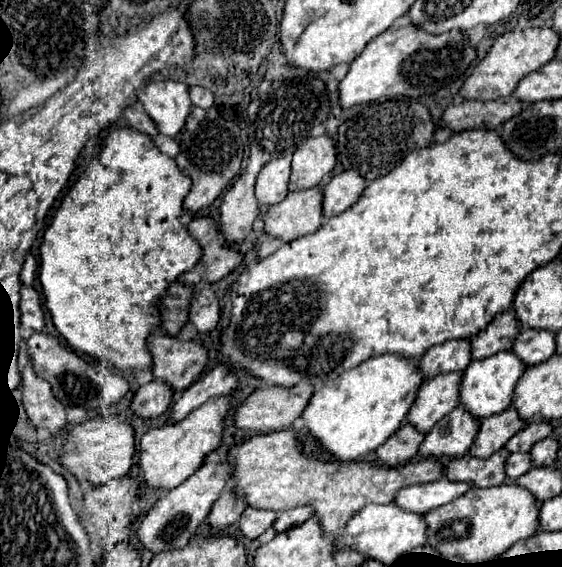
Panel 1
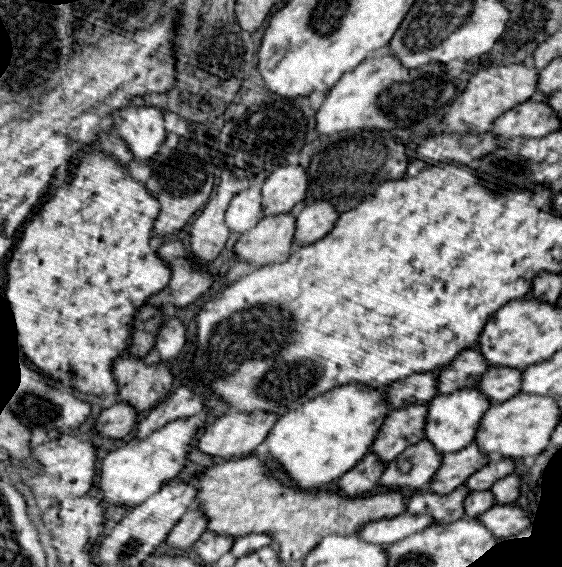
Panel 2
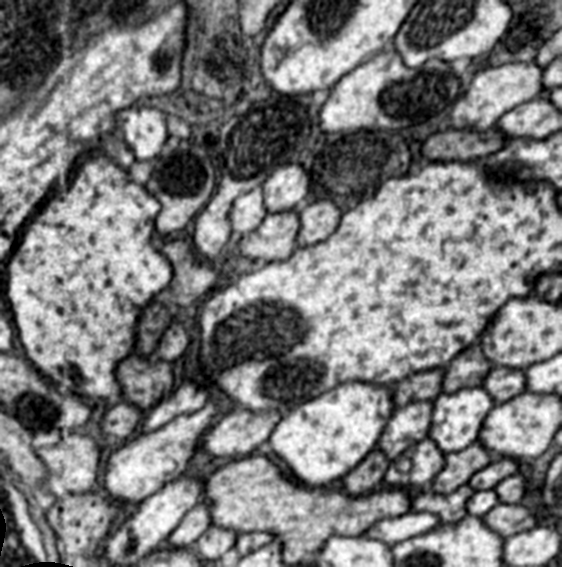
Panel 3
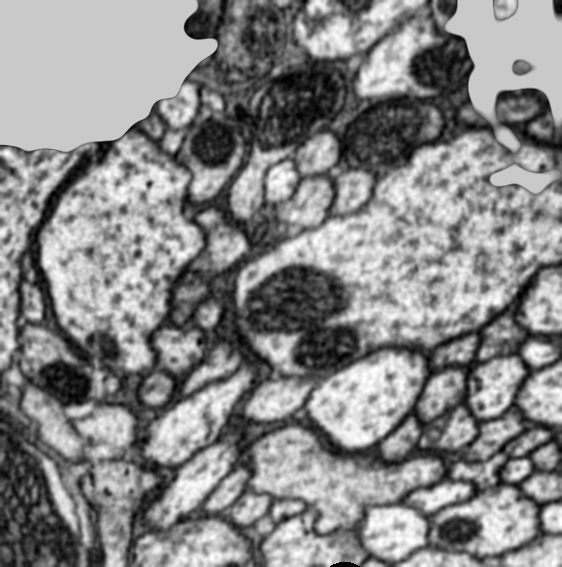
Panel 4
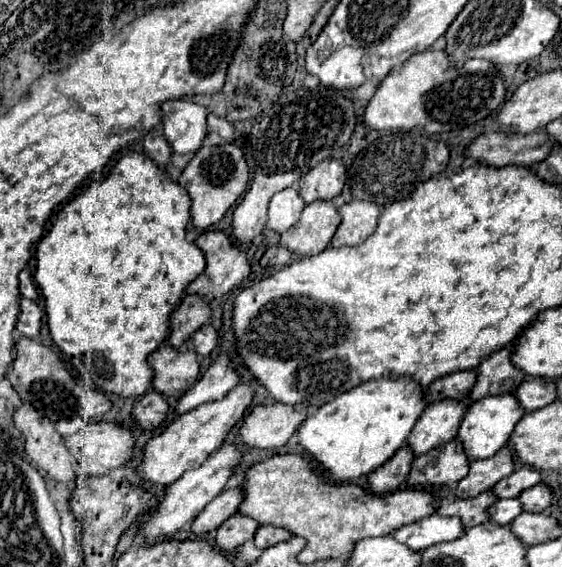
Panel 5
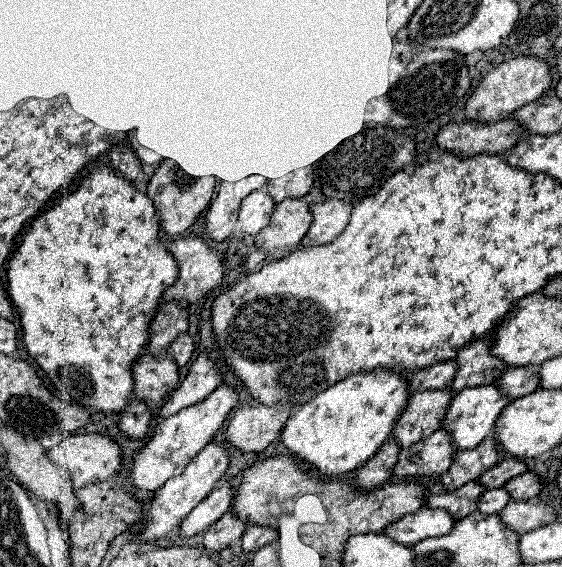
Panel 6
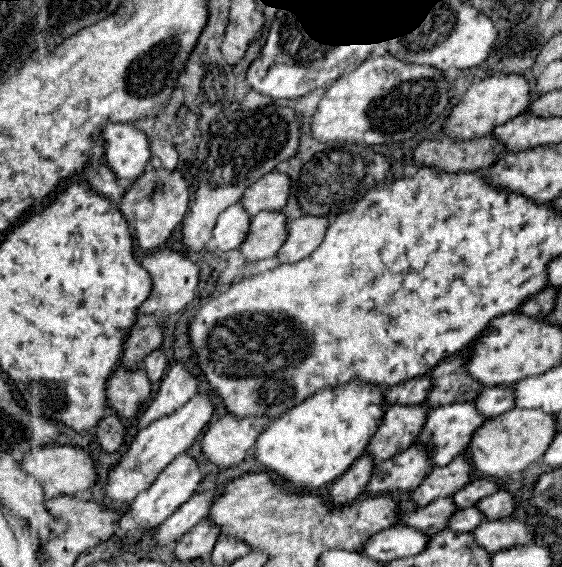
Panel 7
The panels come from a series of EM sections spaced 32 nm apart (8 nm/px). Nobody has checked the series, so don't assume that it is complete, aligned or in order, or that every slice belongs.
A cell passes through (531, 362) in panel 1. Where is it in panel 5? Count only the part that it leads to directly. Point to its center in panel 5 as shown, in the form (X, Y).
(534, 394)

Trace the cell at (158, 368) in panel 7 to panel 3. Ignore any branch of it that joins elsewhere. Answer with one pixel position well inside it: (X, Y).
(173, 344)

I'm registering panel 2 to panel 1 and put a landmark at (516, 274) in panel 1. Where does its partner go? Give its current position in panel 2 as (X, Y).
(481, 312)

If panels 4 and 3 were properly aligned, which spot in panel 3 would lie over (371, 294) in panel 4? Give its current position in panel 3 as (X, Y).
(340, 325)

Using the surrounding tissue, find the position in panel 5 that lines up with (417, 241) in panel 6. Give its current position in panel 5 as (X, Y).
(447, 247)

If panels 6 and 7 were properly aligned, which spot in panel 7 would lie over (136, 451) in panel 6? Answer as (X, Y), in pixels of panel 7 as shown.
(105, 465)

